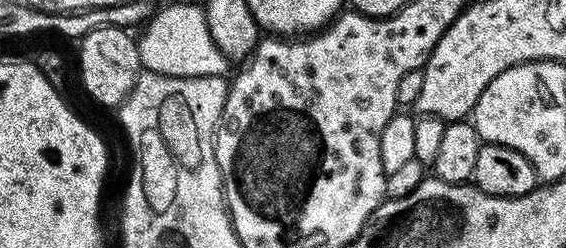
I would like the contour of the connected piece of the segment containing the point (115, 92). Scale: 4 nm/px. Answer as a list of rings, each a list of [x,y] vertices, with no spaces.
[[[100,26],[91,28],[78,41],[79,71],[77,76],[85,80],[85,90],[92,101],[114,109],[127,99],[141,74],[139,46],[134,35],[126,28]]]

